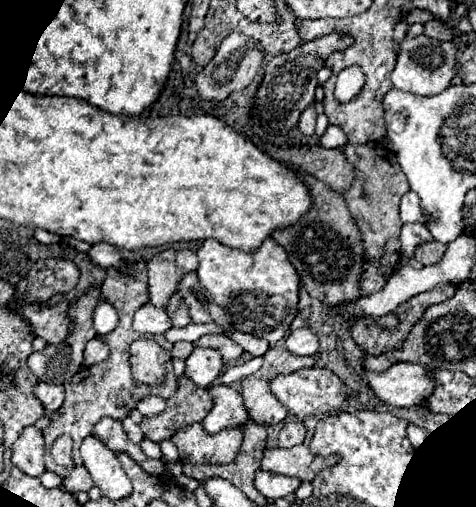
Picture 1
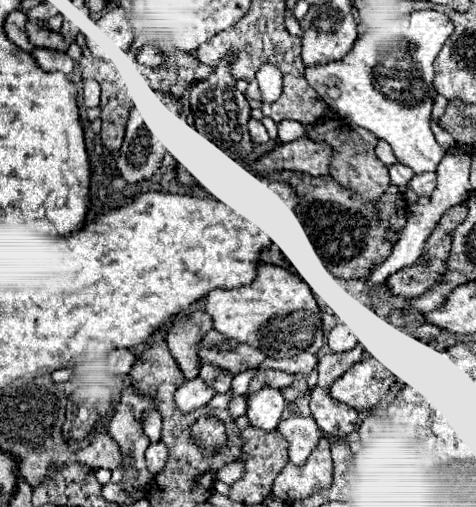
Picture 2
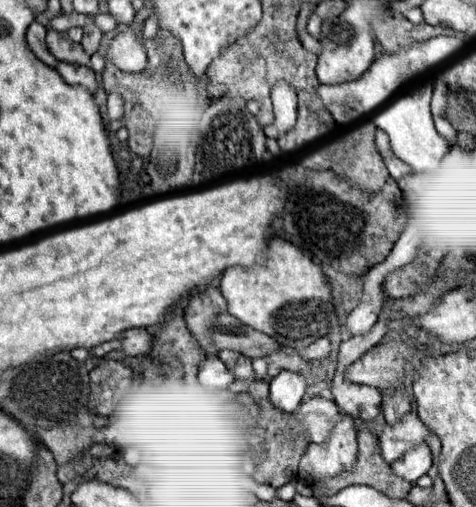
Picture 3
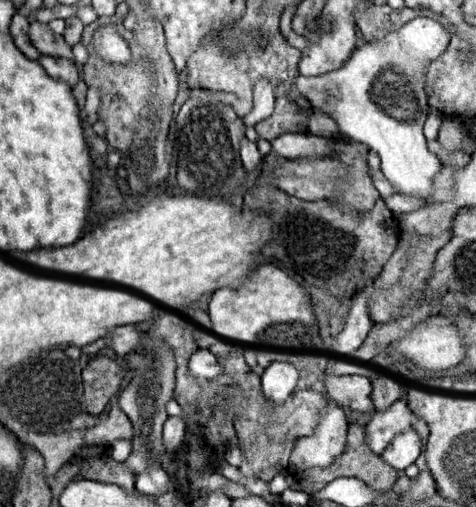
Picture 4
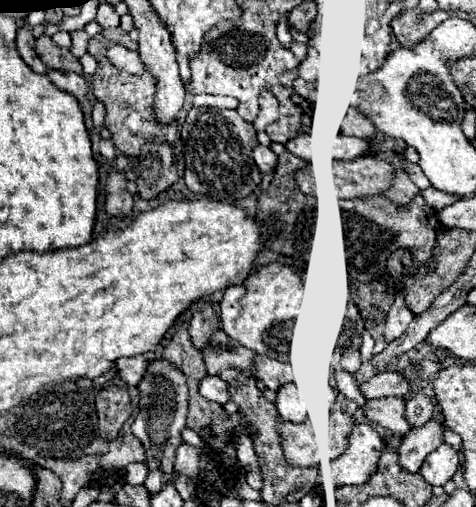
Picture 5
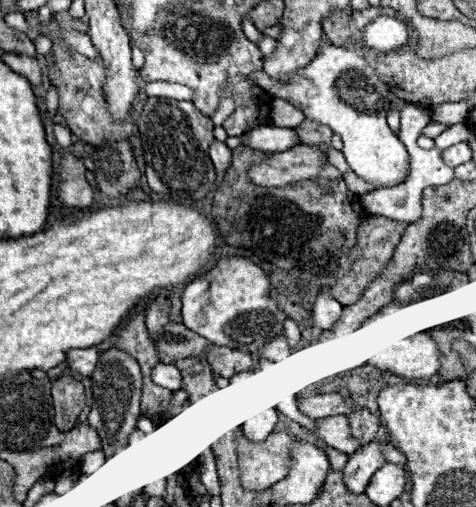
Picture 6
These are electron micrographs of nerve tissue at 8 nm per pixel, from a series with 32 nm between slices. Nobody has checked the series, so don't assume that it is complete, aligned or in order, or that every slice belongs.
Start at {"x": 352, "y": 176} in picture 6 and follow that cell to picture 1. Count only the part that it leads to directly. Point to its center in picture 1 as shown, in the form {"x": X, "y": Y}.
{"x": 429, "y": 254}

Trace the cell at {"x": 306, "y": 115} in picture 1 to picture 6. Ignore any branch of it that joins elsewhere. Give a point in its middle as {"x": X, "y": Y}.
{"x": 222, "y": 156}

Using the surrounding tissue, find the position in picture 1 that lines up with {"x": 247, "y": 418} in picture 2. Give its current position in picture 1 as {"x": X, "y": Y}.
{"x": 186, "y": 363}

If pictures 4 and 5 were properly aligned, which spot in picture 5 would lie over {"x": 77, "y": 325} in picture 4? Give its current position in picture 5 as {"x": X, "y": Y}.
{"x": 88, "y": 359}

